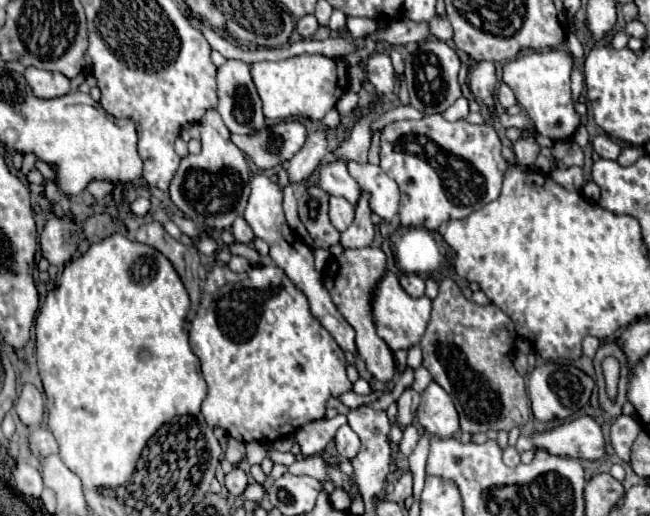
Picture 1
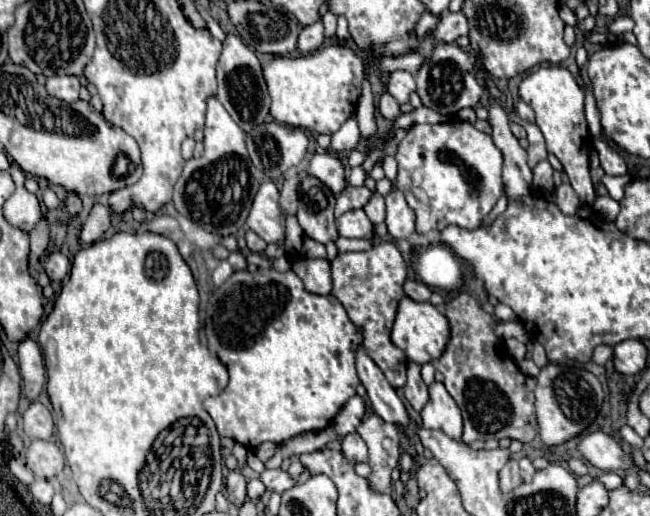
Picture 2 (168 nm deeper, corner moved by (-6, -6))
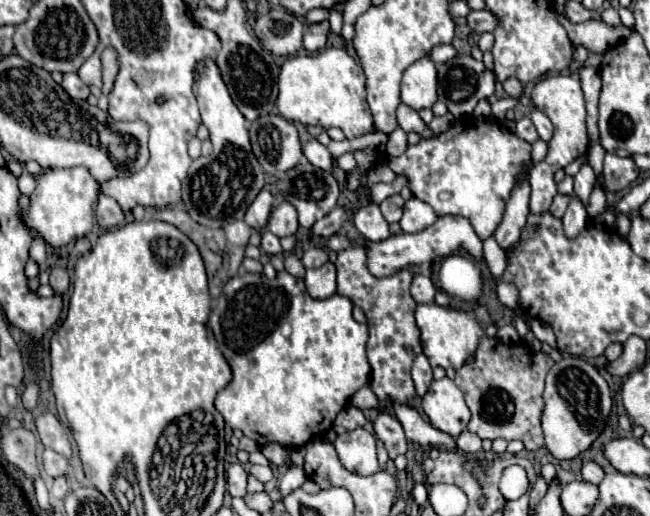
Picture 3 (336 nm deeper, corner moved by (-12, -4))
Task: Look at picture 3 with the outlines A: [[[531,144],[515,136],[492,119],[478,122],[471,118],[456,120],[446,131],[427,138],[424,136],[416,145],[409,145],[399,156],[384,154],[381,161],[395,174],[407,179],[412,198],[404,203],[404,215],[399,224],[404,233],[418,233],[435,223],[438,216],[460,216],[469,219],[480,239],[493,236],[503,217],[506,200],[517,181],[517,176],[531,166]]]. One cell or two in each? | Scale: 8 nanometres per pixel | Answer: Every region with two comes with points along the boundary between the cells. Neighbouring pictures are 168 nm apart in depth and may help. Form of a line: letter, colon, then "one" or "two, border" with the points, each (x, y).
A: two, border (413, 197), (415, 196), (423, 200), (438, 215)

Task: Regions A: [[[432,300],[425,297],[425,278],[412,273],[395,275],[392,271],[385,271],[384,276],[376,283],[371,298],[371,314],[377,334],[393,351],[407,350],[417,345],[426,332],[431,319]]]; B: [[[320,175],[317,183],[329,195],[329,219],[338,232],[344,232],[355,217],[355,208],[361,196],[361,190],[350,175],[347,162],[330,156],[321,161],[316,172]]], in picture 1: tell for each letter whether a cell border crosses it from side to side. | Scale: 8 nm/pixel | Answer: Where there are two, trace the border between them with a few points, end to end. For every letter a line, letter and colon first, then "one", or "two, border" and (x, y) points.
A: two, border (399, 276), (399, 284), (411, 296), (424, 296)
B: two, border (329, 196), (343, 197), (355, 207)

